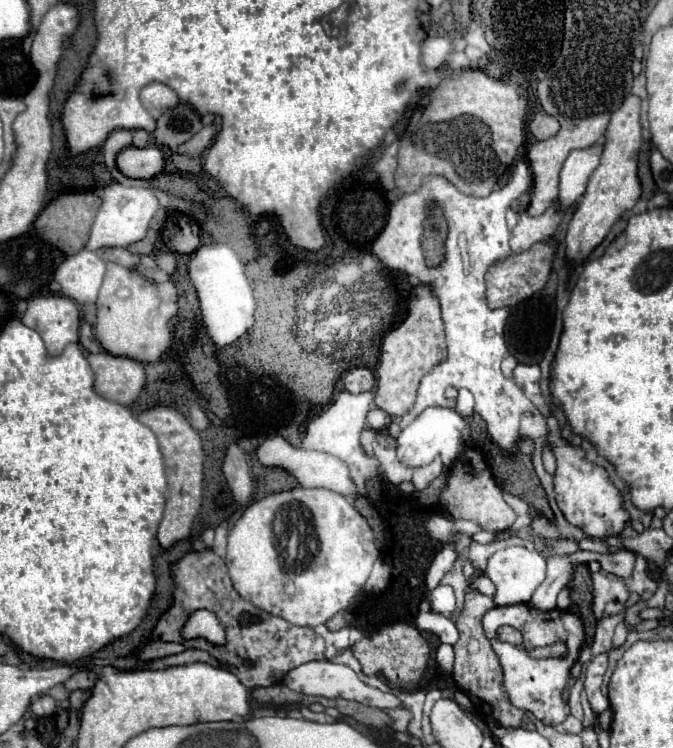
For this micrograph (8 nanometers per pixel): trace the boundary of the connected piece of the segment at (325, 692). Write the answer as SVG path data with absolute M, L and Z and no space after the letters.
M312 660L312 662L304 662L296 668L292 668L292 672L288 672L288 676L284 676L284 684L296 692L304 692L310 696L324 696L324 698L346 698L346 700L356 700L360 704L366 706L376 706L376 708L398 708L400 700L390 694L390 692L382 692L378 688L372 688L368 684L364 684L358 674L344 664L336 664L332 660Z

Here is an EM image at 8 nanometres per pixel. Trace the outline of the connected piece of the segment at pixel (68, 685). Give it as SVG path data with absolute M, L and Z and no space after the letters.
M78 670L78 672L72 674L72 678L68 678L68 680L64 682L64 688L66 688L66 690L78 690L78 688L88 690L88 688L94 684L94 680L96 680L96 674Z

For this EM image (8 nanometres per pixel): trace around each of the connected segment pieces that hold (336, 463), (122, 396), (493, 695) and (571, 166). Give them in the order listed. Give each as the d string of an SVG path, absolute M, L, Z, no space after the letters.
M274 436L274 438L264 440L258 446L256 456L258 456L258 462L262 466L284 468L304 488L326 488L326 490L334 490L334 492L338 492L342 496L348 496L348 498L356 496L356 488L354 488L354 482L352 482L352 478L348 474L348 466L340 458L336 458L336 456L330 456L330 454L324 454L324 452L310 452L310 450L306 452L302 448L294 448L282 436Z
M98 352L90 354L88 362L94 372L94 388L100 396L122 406L130 406L138 398L144 386L144 368L138 360Z
M468 586L468 600L464 602L464 610L460 612L458 620L456 620L456 628L460 632L460 640L454 644L454 654L456 654L456 662L454 662L454 680L458 684L458 688L462 692L468 694L468 698L474 702L476 712L478 714L488 714L492 716L498 724L506 726L506 728L526 728L526 730L534 730L534 722L526 716L524 710L518 710L516 706L510 704L506 688L502 684L502 666L500 660L496 656L496 652L492 650L490 640L486 638L484 630L482 630L482 616L494 608L494 600L480 594L478 590Z
M594 144L582 150L572 150L568 154L560 170L560 190L558 190L560 210L570 208L584 194L590 174L600 164L602 150L604 150L604 144Z

